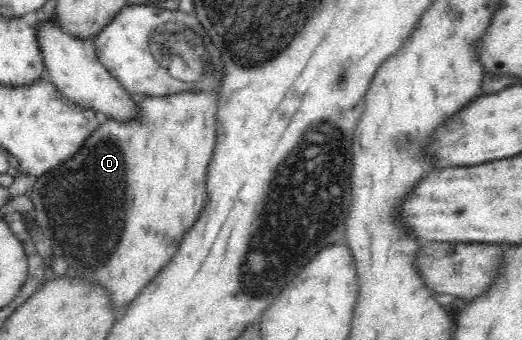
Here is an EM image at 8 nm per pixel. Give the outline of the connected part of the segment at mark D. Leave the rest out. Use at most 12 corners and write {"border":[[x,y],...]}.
{"border":[[218,94],[134,96],[35,178],[54,255],[128,305],[206,199]]}

